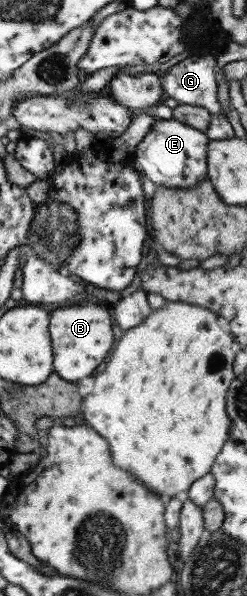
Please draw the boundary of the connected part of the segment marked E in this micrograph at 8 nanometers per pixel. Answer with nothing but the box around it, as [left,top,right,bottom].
[130,118,208,189]

